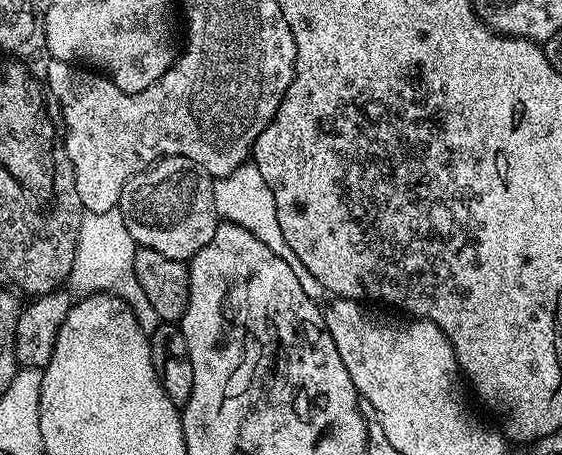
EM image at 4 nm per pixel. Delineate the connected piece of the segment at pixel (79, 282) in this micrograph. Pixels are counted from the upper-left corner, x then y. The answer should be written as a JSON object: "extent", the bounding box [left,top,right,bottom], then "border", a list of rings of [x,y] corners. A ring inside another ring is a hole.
{"extent":[69,212,161,336],"border":[[[108,212],[84,213],[77,240],[75,267],[71,270],[69,279],[70,289],[79,296],[112,294],[114,298],[120,298],[135,313],[141,328],[150,336],[161,323],[157,312],[153,312],[153,304],[149,304],[145,292],[141,289],[141,284],[137,284],[133,268],[137,247],[131,238],[107,238],[107,215]]]}

